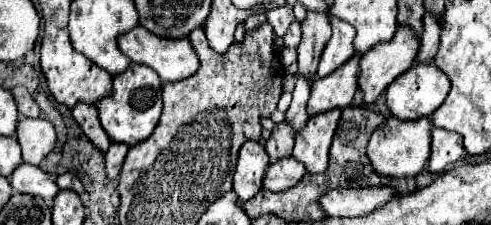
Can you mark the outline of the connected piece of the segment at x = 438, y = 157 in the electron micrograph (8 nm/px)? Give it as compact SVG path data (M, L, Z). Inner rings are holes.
M440 128L432 130L432 154L428 160L428 170L432 174L446 172L462 156L464 156L464 148L460 142L460 134L446 132Z

